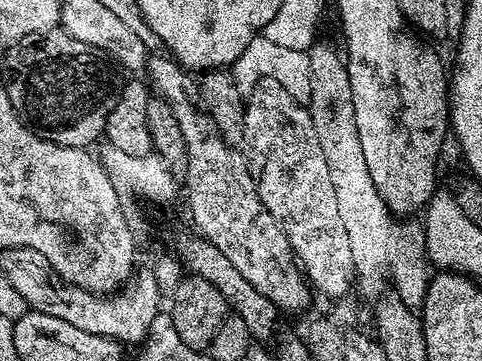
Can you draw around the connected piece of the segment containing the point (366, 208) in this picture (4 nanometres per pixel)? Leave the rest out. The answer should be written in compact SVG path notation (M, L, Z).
M322 41L315 42L308 53L311 118L325 163L328 164L340 218L348 234L358 286L367 294L377 297L384 292L385 281L389 278L397 285L396 294L406 305L420 308L431 278L430 272L427 273L429 262L423 226L420 222L411 221L413 219L394 217L373 183L365 155L362 154L360 135L357 134L352 89L342 54Z

